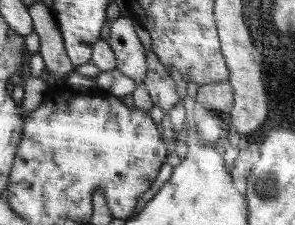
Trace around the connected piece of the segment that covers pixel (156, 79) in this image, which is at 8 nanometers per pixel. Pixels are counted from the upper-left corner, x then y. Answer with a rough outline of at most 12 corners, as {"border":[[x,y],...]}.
{"border":[[147,51],[144,89],[169,113],[181,101],[174,80]]}

